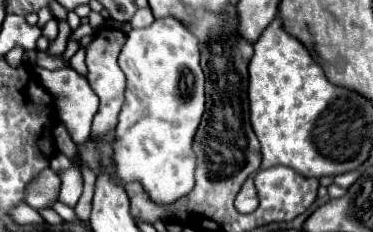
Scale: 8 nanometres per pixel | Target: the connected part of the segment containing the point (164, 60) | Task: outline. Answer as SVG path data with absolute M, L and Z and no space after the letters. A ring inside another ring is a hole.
M165 17L153 21L153 25L143 29L133 29L127 33L127 41L119 55L119 67L127 75L127 91L125 103L119 113L119 123L115 129L115 163L117 163L117 177L125 183L139 181L143 183L149 197L157 203L173 203L175 199L187 195L193 185L193 171L195 171L195 155L191 151L193 135L199 127L201 115L205 111L205 77L199 67L199 39L185 23L179 23L175 17ZM189 71L193 77L193 91L183 93L183 73Z

